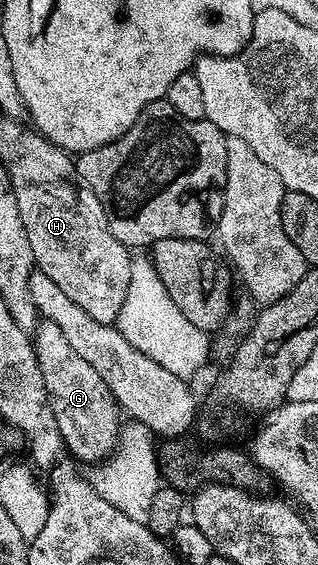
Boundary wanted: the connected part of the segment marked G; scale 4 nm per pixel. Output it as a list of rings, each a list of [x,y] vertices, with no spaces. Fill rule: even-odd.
[[[39,319],[32,333],[36,362],[40,362],[40,374],[44,374],[44,386],[56,414],[56,426],[62,435],[65,451],[75,461],[97,466],[111,455],[118,446],[120,431],[120,409],[114,395],[104,386],[104,378],[96,374],[96,369],[84,362],[80,354],[64,339],[60,326],[51,320]]]

